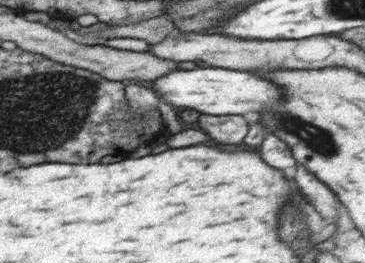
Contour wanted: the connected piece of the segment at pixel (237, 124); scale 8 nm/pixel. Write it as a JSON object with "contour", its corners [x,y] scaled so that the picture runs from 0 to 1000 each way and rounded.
{"contour":[[[548,441],[548,487],[603,548],[658,548],[679,502],[668,441]]]}

